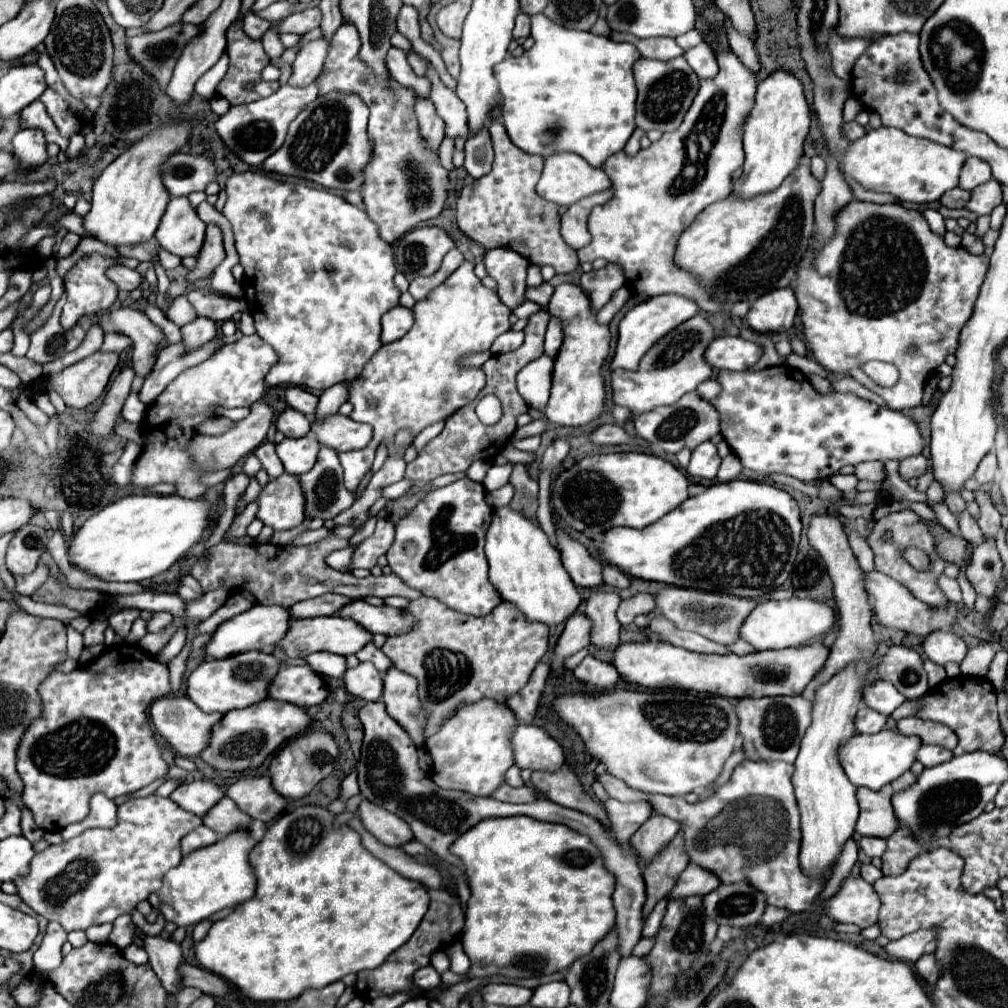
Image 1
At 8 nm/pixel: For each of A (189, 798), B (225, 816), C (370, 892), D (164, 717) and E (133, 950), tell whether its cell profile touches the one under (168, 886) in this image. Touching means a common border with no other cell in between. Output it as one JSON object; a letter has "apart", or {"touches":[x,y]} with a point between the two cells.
{"A":"apart","B":{"touches":[234,832]},"C":{"touches":[254,875]},"D":"apart","E":"apart"}

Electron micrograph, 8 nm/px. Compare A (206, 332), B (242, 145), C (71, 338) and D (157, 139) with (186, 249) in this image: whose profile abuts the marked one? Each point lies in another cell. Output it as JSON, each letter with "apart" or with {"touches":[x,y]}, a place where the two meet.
{"A":"apart","B":"apart","C":"apart","D":{"touches":[161,217]}}

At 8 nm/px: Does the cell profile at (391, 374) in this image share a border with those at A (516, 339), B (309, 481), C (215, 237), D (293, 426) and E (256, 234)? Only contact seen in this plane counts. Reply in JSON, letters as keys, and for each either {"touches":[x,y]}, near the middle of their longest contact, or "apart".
{"A":{"touches":[497,336]},"B":{"touches":[342,473]},"C":"apart","D":"apart","E":{"touches":[366,364]}}

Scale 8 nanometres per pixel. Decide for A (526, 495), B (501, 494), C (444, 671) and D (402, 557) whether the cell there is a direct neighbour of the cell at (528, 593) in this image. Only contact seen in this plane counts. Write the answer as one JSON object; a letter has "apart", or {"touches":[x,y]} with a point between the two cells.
{"A":{"touches":[521,512]},"B":{"touches":[500,506]},"C":{"touches":[524,614]},"D":{"touches":[487,559]}}

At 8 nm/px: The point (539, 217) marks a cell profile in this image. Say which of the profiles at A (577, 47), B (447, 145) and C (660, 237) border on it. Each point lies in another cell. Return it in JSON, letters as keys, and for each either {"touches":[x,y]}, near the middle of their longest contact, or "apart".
{"A":{"touches":[515,144]},"B":"apart","C":{"touches":[577,257]}}

